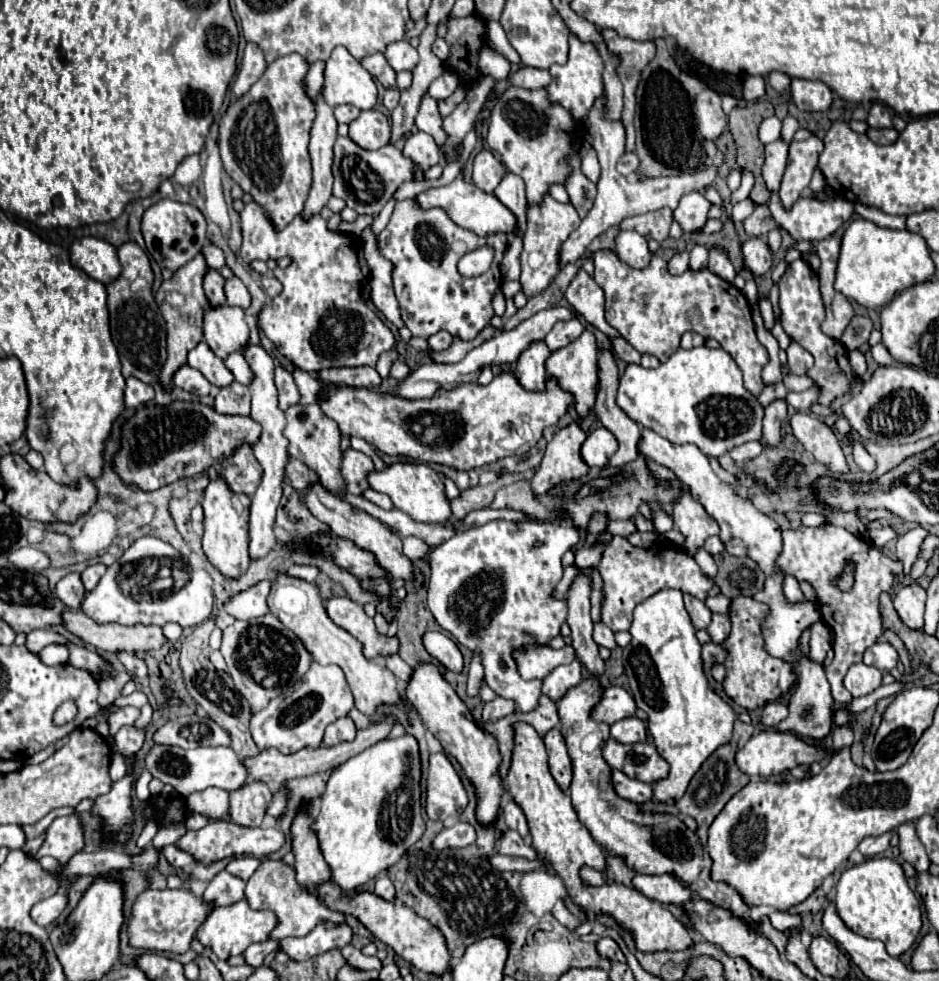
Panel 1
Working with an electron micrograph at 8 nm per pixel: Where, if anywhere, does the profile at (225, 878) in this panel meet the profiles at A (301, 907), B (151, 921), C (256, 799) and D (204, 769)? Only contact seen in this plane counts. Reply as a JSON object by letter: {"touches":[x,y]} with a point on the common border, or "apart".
{"A":{"touches":[244,890]},"B":{"touches":[206,903]},"C":"apart","D":"apart"}

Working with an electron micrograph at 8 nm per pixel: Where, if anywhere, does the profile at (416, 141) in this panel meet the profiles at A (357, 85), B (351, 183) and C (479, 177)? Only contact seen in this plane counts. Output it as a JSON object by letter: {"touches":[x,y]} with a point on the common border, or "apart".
{"A":"apart","B":{"touches":[410,158]},"C":"apart"}

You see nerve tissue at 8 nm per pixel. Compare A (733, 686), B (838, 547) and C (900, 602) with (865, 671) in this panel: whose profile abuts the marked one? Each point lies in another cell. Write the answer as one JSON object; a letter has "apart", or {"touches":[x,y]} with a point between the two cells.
{"A":"apart","B":{"touches":[844,677]},"C":"apart"}

